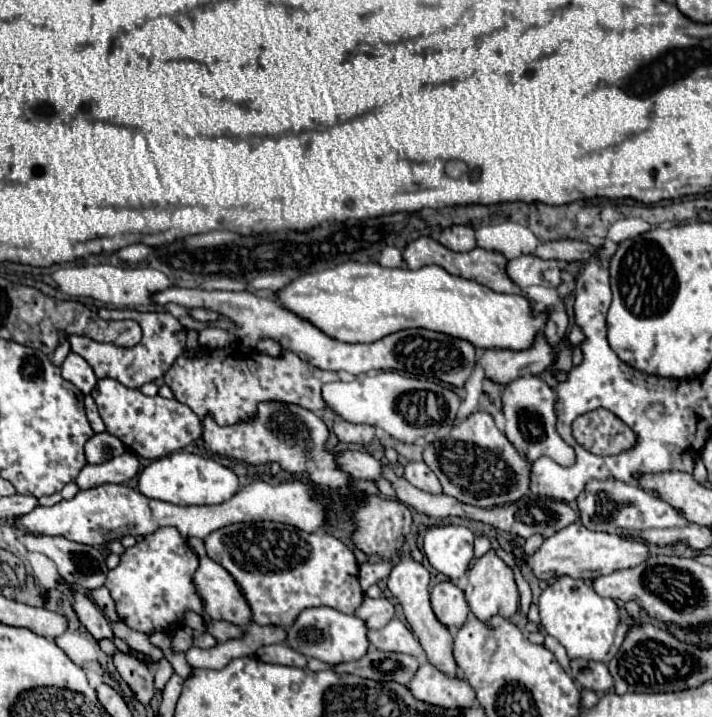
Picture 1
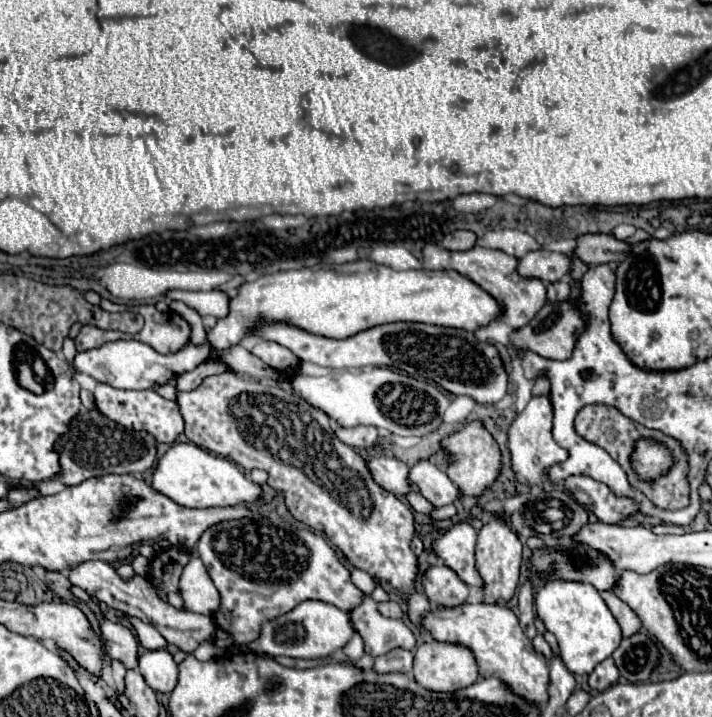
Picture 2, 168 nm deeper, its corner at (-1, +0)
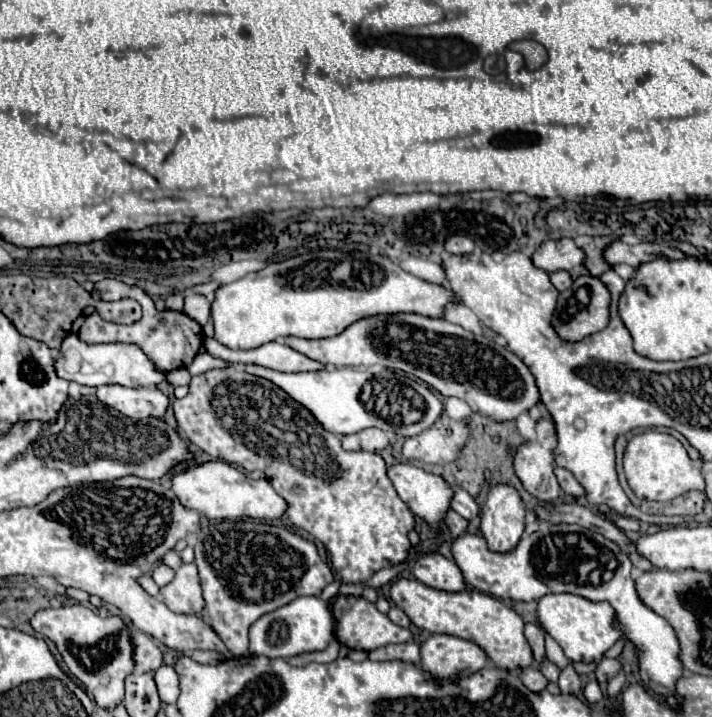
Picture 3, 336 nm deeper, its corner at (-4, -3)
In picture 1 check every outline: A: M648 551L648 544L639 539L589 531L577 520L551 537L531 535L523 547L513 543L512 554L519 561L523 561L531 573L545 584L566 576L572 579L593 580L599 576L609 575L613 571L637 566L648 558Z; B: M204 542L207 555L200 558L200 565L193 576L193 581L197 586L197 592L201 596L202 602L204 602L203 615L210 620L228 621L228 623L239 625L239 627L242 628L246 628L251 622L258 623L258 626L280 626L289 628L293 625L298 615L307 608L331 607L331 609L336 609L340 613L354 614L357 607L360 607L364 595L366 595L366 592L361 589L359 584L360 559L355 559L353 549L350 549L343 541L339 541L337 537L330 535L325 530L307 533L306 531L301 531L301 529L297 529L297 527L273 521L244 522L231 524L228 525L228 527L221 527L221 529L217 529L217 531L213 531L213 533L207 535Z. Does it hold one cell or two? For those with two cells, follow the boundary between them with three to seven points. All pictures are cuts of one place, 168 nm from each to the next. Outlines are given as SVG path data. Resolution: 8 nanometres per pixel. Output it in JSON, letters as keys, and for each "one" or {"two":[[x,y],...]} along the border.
{"A":{"two":[[544,538],[535,552],[530,555],[523,550],[524,546]]},"B":{"two":[[207,554],[229,573],[240,588],[245,601],[252,611],[253,621]]}}

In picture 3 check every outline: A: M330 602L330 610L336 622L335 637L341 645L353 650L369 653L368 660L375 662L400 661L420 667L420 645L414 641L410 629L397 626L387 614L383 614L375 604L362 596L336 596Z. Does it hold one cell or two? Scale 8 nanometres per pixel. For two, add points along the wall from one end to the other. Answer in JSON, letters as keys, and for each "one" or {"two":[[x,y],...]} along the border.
{"A":{"two":[[413,641],[383,645],[368,652]]}}

